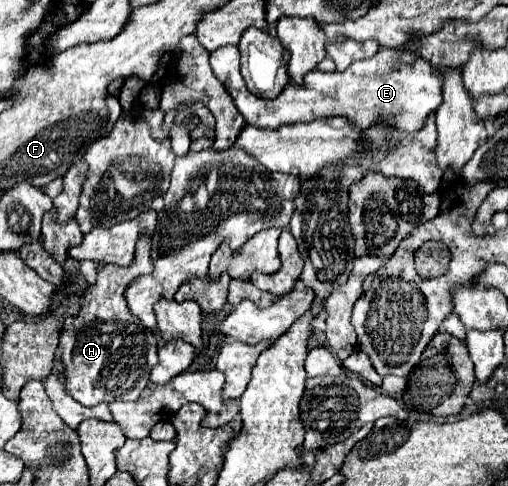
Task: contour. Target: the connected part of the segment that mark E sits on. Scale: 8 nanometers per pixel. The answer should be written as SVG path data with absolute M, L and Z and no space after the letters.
M237 46L218 48L209 54L209 60L213 74L229 90L245 122L263 130L277 130L283 124L311 122L315 118L345 116L347 120L353 120L357 128L369 128L375 120L385 118L389 124L405 132L415 132L425 124L427 114L437 110L441 104L443 80L437 76L435 68L423 58L419 58L415 64L397 64L397 52L389 48L381 48L369 60L353 62L345 72L311 70L305 74L305 84L299 86L289 82L275 100L257 98L247 90L240 72L240 52Z

